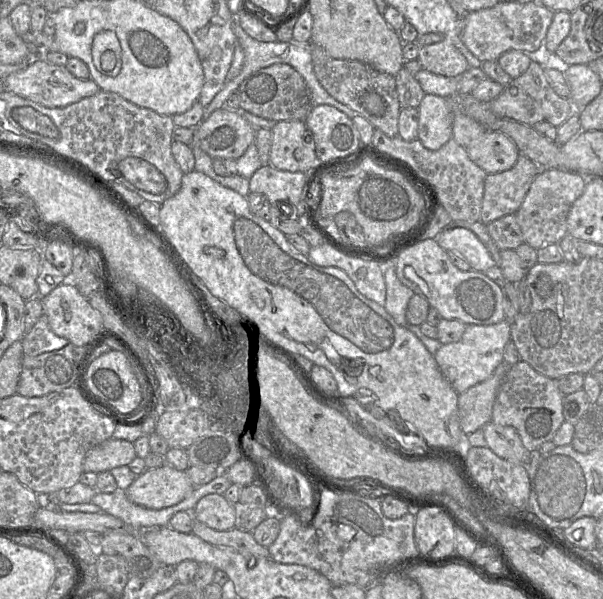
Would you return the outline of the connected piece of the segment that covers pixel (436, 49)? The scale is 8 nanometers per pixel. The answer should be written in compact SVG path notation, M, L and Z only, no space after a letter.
M449 40L420 45L417 60L422 70L446 77L462 75L469 68L465 56Z

